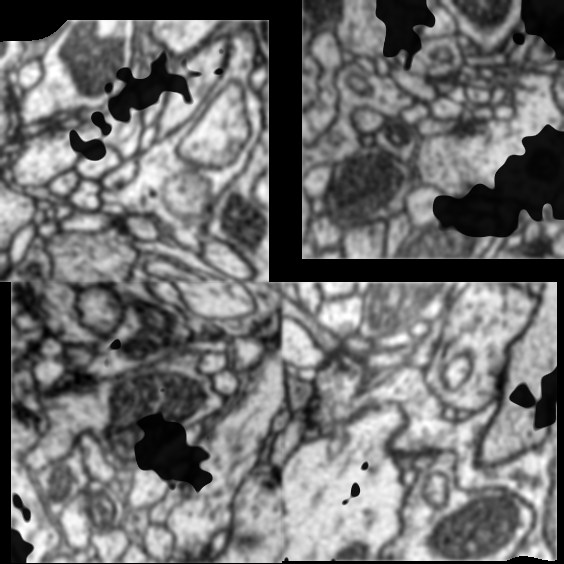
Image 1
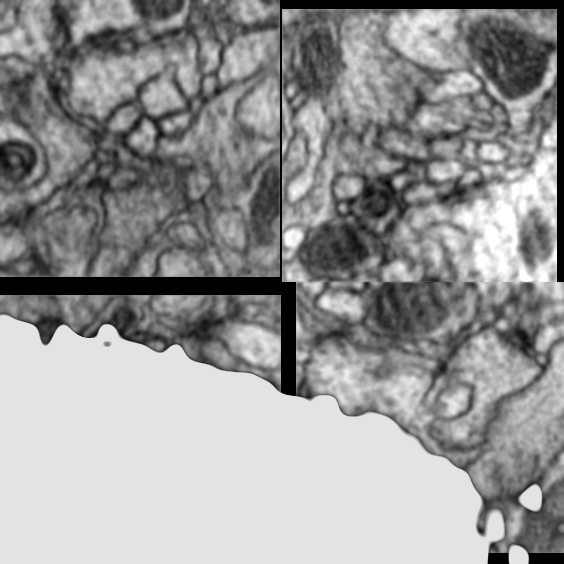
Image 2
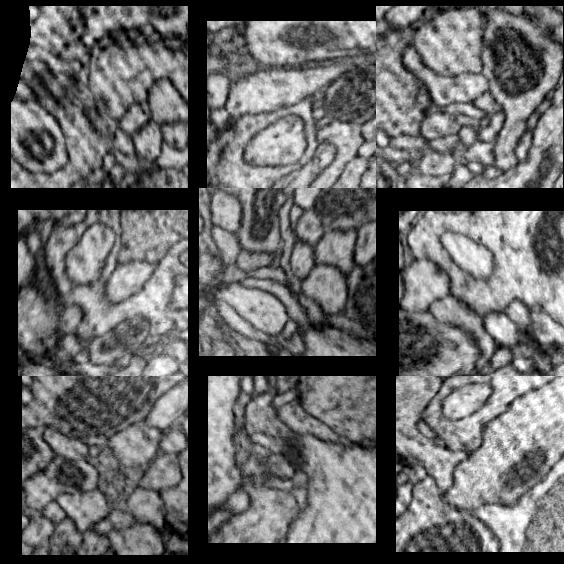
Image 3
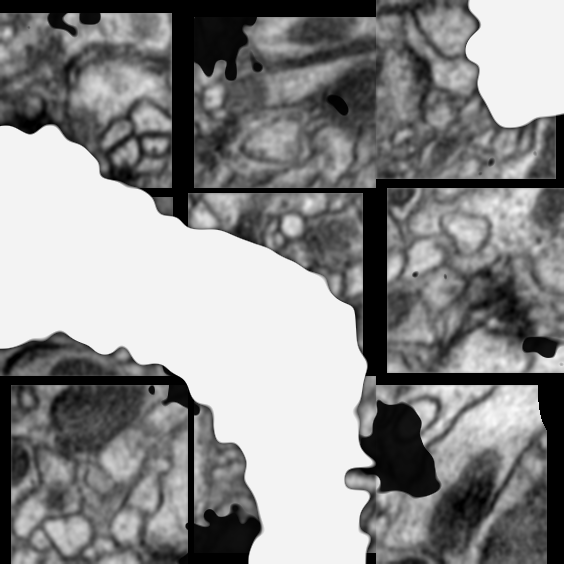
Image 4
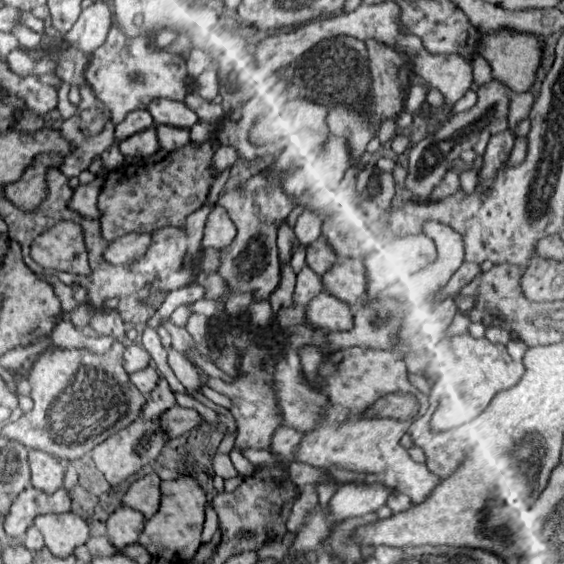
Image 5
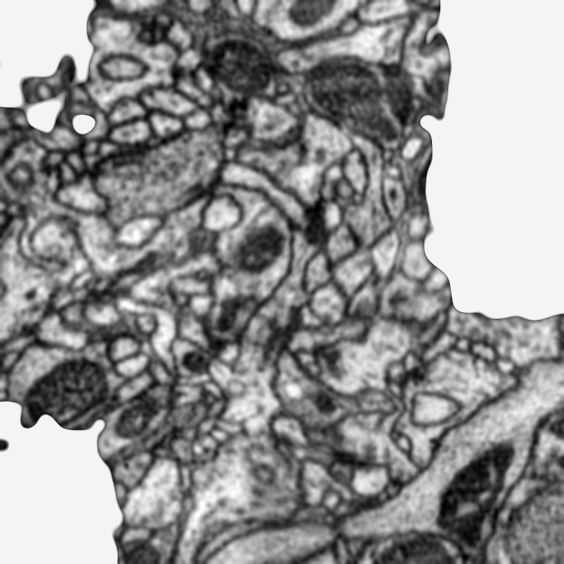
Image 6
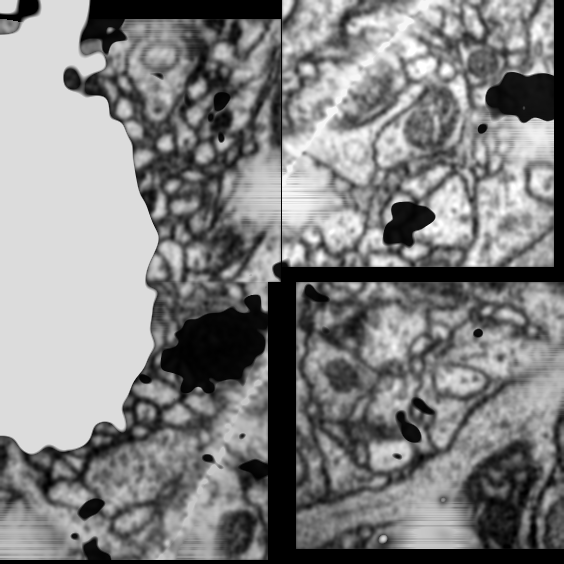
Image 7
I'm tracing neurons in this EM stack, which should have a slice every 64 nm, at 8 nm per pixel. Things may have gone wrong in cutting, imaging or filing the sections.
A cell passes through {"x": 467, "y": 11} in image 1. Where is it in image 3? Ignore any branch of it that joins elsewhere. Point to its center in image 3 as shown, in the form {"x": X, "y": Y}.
{"x": 525, "y": 63}

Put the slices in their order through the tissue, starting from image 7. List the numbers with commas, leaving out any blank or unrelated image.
7, 6, 5, 4, 3, 2, 1

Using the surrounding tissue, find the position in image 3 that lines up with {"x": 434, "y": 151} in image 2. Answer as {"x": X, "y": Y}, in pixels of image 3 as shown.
{"x": 437, "y": 147}

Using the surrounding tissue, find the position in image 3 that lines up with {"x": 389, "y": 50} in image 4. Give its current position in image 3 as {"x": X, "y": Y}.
{"x": 385, "y": 73}

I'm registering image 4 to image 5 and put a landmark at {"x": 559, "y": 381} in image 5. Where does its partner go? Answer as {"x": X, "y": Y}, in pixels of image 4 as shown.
{"x": 527, "y": 393}

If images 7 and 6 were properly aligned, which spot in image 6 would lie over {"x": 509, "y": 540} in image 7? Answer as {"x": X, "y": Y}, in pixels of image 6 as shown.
{"x": 478, "y": 548}

